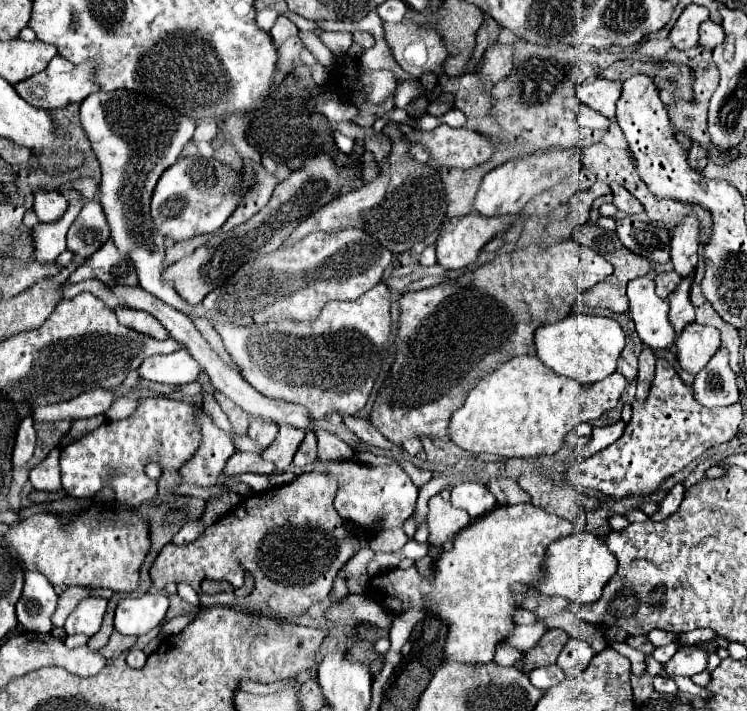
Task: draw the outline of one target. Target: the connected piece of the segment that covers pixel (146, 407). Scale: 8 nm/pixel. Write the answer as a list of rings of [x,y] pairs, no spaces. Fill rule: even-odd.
[[[169,397],[143,399],[131,417],[107,421],[61,451],[63,489],[77,499],[93,499],[95,493],[109,483],[115,489],[119,503],[139,507],[157,495],[157,481],[145,475],[147,459],[157,461],[163,469],[179,469],[195,453],[197,445],[199,427],[195,427],[195,411],[191,403]],[[113,471],[119,473],[107,481],[107,475]]]

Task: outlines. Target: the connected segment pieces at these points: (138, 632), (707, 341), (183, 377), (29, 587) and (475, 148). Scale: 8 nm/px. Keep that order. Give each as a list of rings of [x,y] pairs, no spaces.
[[[145,593],[143,597],[121,599],[115,611],[115,629],[121,635],[141,637],[163,623],[167,607],[169,599],[163,593]]]
[[[691,323],[677,339],[677,361],[683,371],[697,375],[719,349],[719,331],[715,327]]]
[[[181,347],[171,355],[147,357],[147,361],[143,361],[139,367],[139,375],[143,379],[155,383],[167,383],[167,385],[193,383],[201,373],[203,373],[201,365],[189,355],[185,347]]]
[[[25,571],[23,593],[17,601],[17,621],[35,633],[49,633],[53,629],[51,615],[57,607],[57,593],[45,575]]]
[[[439,125],[429,133],[415,133],[417,143],[425,145],[431,151],[433,161],[437,161],[439,165],[471,169],[473,165],[487,163],[495,153],[493,141],[465,127],[453,129],[449,125]]]

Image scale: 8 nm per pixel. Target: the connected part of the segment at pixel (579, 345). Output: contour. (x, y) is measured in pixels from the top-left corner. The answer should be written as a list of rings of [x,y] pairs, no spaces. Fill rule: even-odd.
[[[571,313],[557,323],[539,327],[539,331],[535,331],[535,347],[537,357],[557,375],[571,377],[579,383],[597,383],[615,371],[625,347],[625,331],[613,317]]]

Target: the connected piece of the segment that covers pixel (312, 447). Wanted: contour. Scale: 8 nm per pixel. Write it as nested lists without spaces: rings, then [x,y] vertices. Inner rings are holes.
[[[307,431],[303,443],[299,445],[299,449],[295,453],[293,463],[299,465],[299,467],[305,467],[305,465],[309,465],[313,461],[317,461],[317,439],[315,439],[313,431]]]

